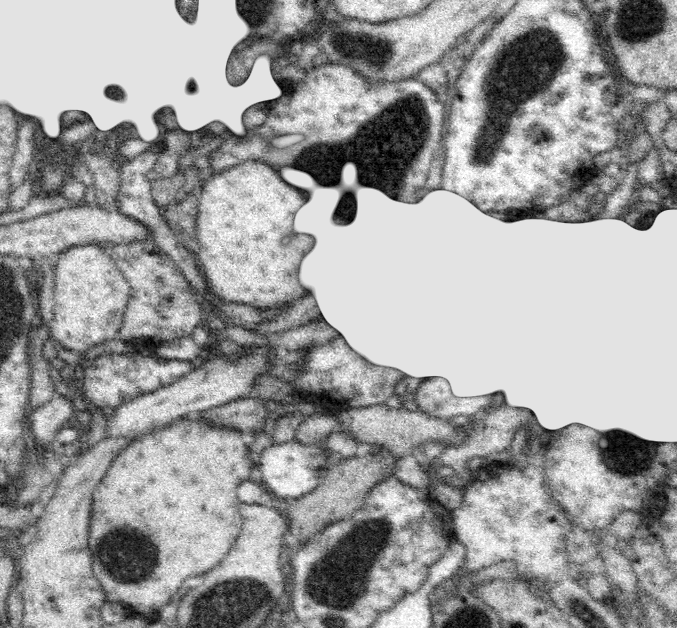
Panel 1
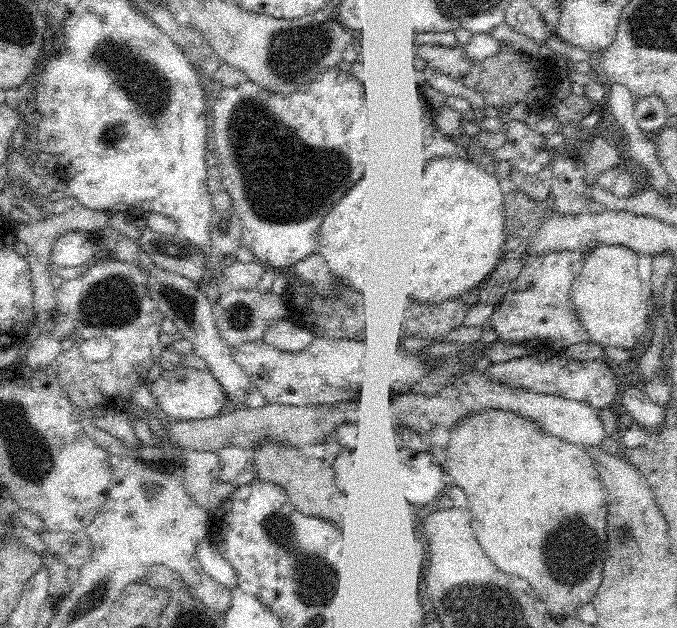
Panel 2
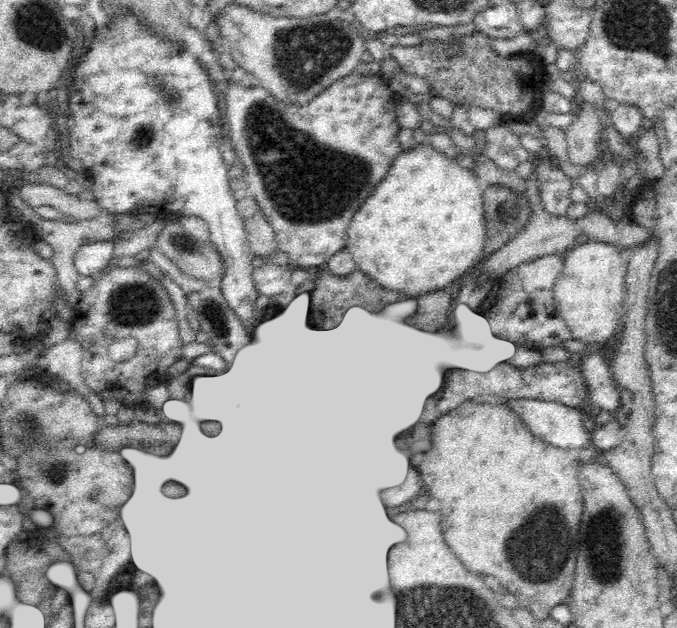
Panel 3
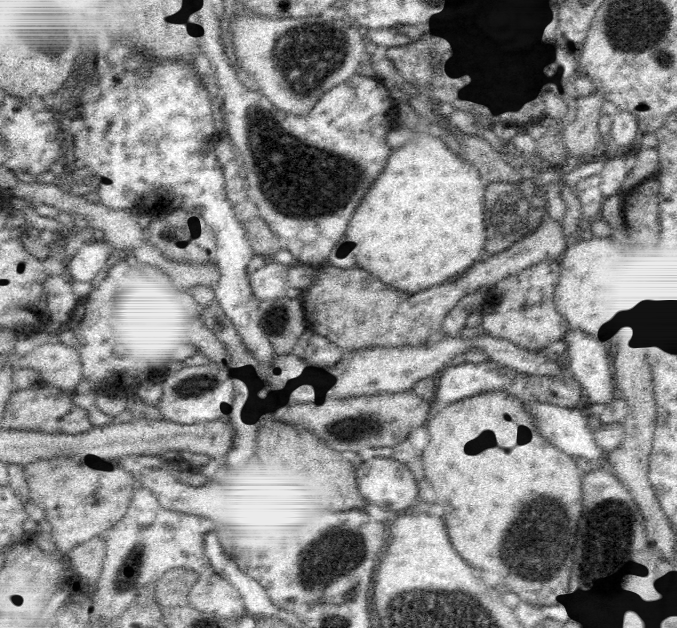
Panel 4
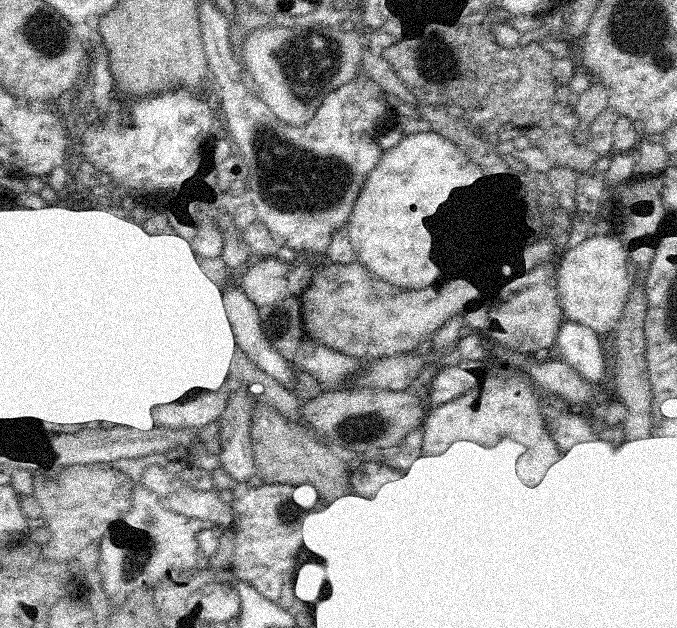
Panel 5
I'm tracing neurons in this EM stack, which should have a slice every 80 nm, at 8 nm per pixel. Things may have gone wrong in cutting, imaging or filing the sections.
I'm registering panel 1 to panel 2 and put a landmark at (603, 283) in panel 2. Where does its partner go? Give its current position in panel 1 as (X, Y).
(93, 282)

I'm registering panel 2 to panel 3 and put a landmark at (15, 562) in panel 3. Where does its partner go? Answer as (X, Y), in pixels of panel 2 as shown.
(1, 561)

